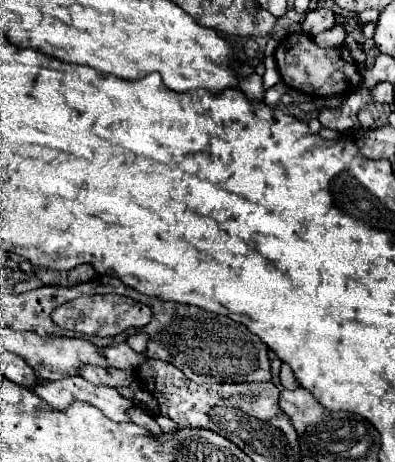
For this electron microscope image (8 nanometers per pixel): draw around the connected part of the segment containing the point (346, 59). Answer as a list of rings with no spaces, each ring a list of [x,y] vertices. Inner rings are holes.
[[[306,32],[290,34],[288,40],[282,40],[276,50],[276,66],[282,80],[308,96],[340,96],[350,94],[360,86],[360,72],[356,70],[354,58],[346,46],[324,50],[314,44],[314,40]]]

